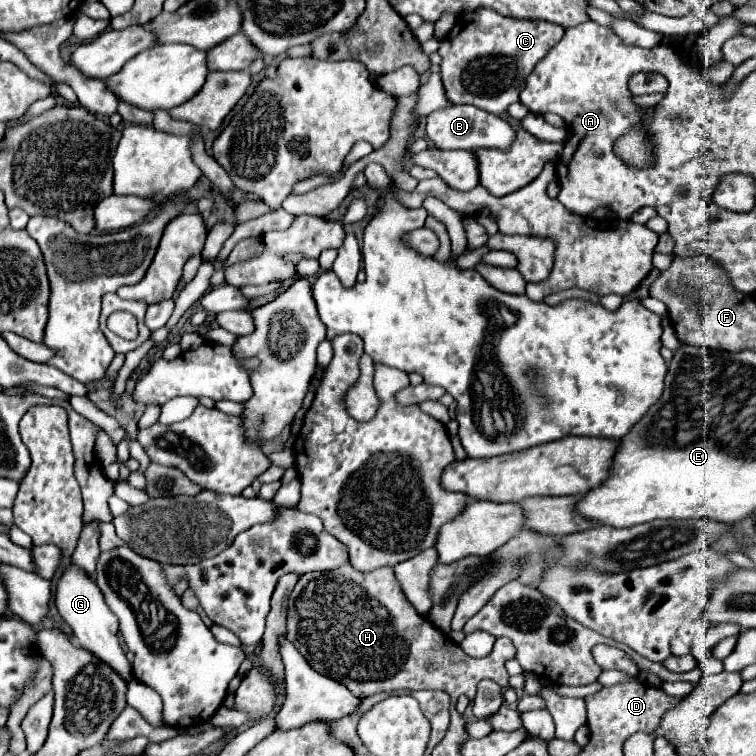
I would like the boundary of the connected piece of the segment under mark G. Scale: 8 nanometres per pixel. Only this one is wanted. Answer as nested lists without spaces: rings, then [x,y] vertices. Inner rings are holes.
[[[70,564],[62,572],[62,576],[56,584],[54,602],[56,602],[58,614],[62,616],[62,620],[72,628],[78,644],[82,648],[90,650],[94,656],[98,656],[108,666],[112,666],[124,680],[132,680],[130,662],[126,660],[126,656],[120,648],[120,642],[118,642],[118,620],[116,620],[116,616],[112,616],[110,608],[106,606],[104,596],[100,592],[100,588],[96,586],[94,578],[88,576],[86,572],[80,572],[76,568],[76,564]]]

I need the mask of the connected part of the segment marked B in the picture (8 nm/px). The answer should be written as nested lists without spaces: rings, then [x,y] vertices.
[[[448,106],[432,112],[426,118],[426,134],[442,150],[472,150],[472,148],[500,148],[508,150],[514,140],[514,130],[506,120],[476,106]]]

